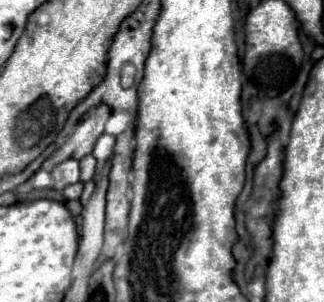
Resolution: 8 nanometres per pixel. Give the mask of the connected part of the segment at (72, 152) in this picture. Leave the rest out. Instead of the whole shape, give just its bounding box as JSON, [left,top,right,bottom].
[40,105,112,171]

